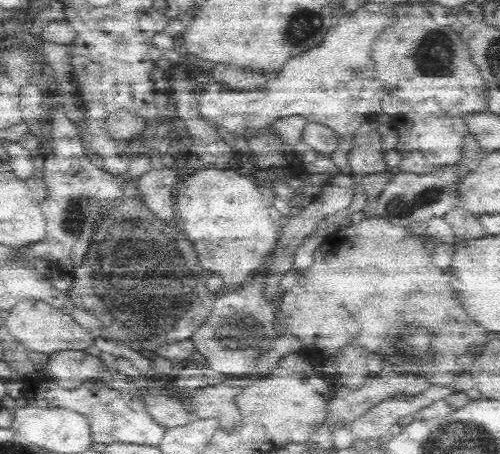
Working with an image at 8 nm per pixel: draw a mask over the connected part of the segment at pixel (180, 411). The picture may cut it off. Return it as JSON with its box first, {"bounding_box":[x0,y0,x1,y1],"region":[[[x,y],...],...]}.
{"bounding_box":[143,396,192,428],"region":[[[148,396],[143,401],[148,416],[162,428],[176,428],[192,420],[182,401],[165,396]]]}

